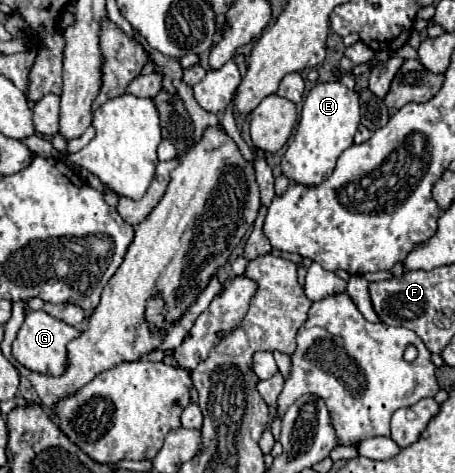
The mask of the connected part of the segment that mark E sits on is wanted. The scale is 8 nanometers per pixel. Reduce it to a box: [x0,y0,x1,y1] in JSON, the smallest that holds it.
[281,82,361,186]

